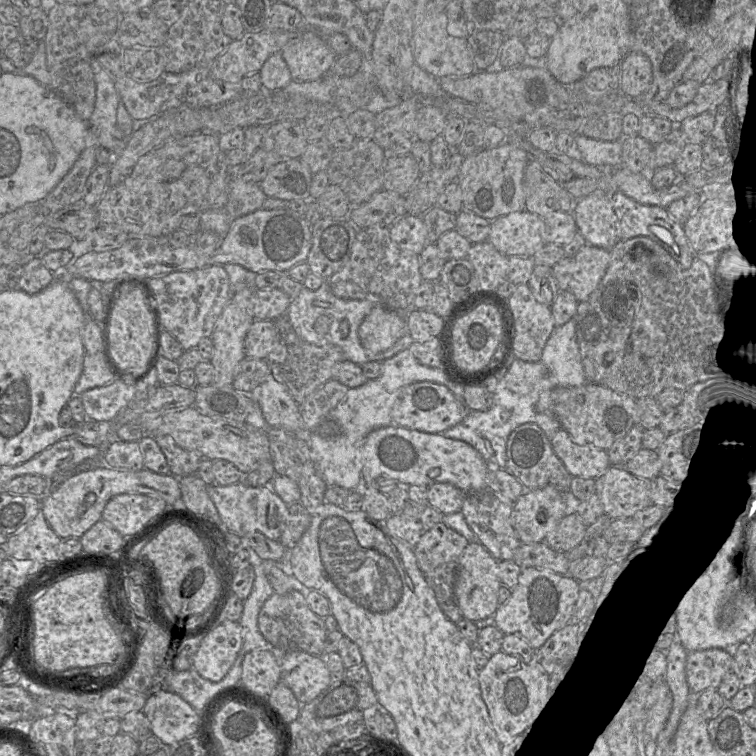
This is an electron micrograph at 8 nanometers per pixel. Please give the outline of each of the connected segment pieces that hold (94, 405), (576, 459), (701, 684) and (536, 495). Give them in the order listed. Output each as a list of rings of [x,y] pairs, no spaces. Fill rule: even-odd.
[[[116,378],[111,383],[84,391],[82,400],[86,419],[92,422],[111,422],[135,399],[139,385]]]
[[[560,428],[551,439],[555,454],[573,477],[597,479],[611,467],[606,450],[582,446]]]
[[[708,649],[691,652],[686,656],[685,673],[691,695],[717,689],[729,671],[733,671],[731,651]]]
[[[554,486],[529,490],[513,506],[513,527],[524,544],[540,544],[566,516],[578,511],[578,500],[570,491],[561,491]]]

